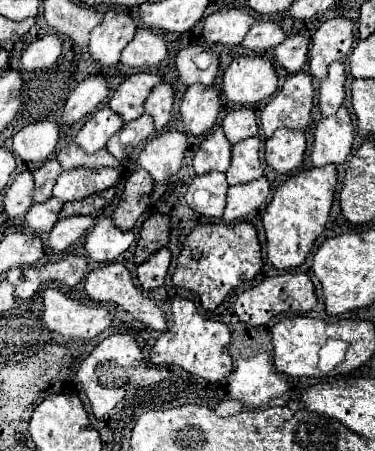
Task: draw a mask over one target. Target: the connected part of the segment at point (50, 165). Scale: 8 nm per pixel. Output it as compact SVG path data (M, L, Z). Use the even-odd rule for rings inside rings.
M50 158L40 168L36 168L32 174L34 174L34 180L36 180L36 190L32 194L32 200L44 202L52 196L52 188L56 184L58 176L62 174L62 166L56 158Z

